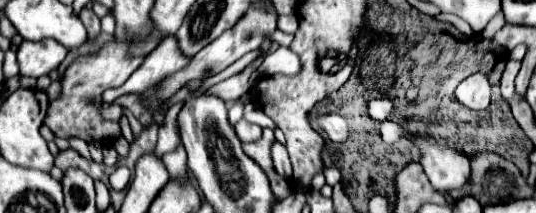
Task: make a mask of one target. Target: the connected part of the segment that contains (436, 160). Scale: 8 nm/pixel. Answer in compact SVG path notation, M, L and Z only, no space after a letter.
M411 137L421 149L421 165L437 191L461 189L471 179L471 165L465 155L459 155L455 149L441 147L435 139Z

